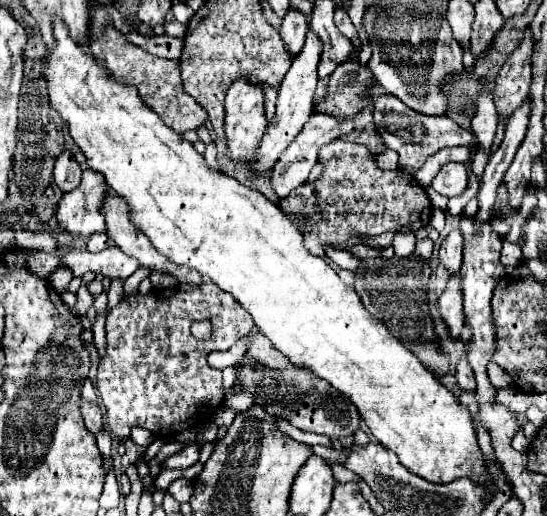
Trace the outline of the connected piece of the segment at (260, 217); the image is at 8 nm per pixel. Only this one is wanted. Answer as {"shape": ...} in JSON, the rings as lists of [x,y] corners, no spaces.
{"shape":[[[59,17],[53,21],[53,35],[57,47],[47,53],[43,69],[49,101],[69,125],[69,133],[85,153],[89,169],[103,173],[107,185],[127,201],[133,223],[151,239],[155,249],[169,261],[199,271],[223,291],[231,293],[253,317],[255,325],[269,337],[273,347],[287,355],[297,367],[311,371],[343,393],[359,409],[361,419],[379,443],[395,451],[399,461],[411,473],[417,473],[431,483],[449,483],[457,477],[485,481],[491,499],[493,483],[483,469],[483,455],[477,445],[469,409],[457,403],[453,393],[367,313],[355,289],[345,283],[323,257],[311,255],[303,247],[303,233],[299,227],[295,227],[261,191],[209,169],[203,155],[199,155],[179,133],[173,133],[173,129],[169,129],[157,113],[139,99],[135,87],[121,87],[109,79],[105,65],[69,37],[67,25]]]}

